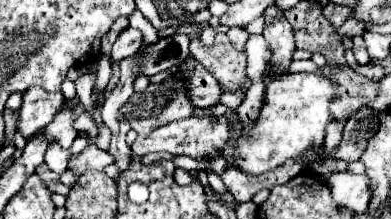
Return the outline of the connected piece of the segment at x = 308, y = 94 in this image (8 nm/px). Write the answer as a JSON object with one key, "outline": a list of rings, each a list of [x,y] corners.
{"outline":[[[286,73],[280,79],[270,81],[266,85],[264,107],[254,131],[250,133],[250,137],[242,135],[238,139],[236,157],[234,157],[238,167],[244,169],[246,173],[260,175],[260,173],[266,173],[268,169],[280,167],[288,159],[304,159],[308,151],[320,149],[324,145],[326,125],[330,123],[330,105],[334,103],[336,97],[338,97],[338,85],[332,83],[332,79],[328,79],[326,75],[318,75],[318,73]]]}

